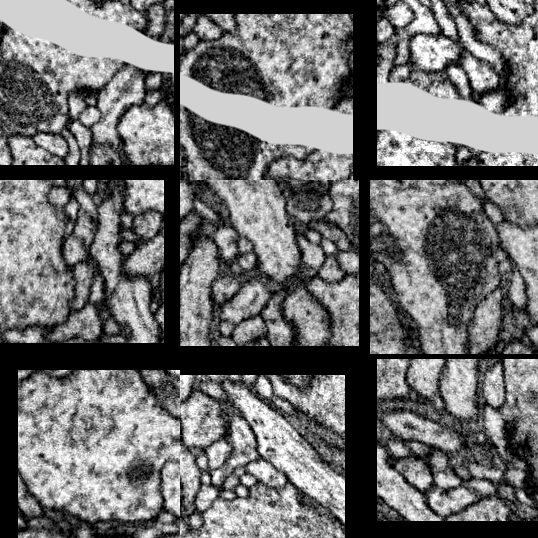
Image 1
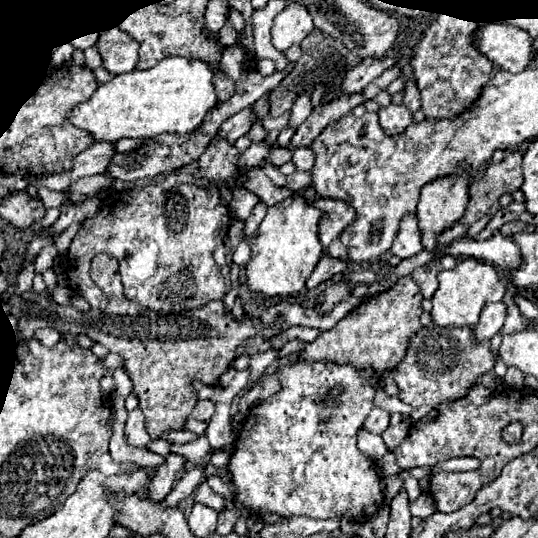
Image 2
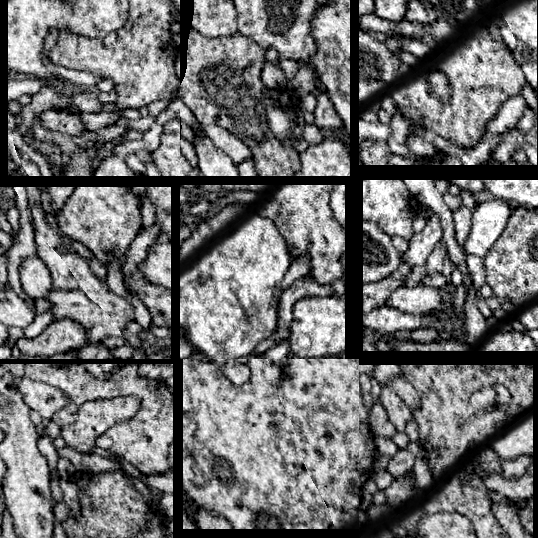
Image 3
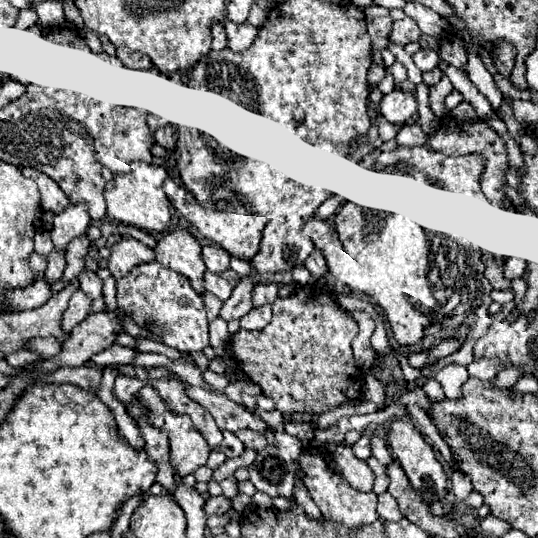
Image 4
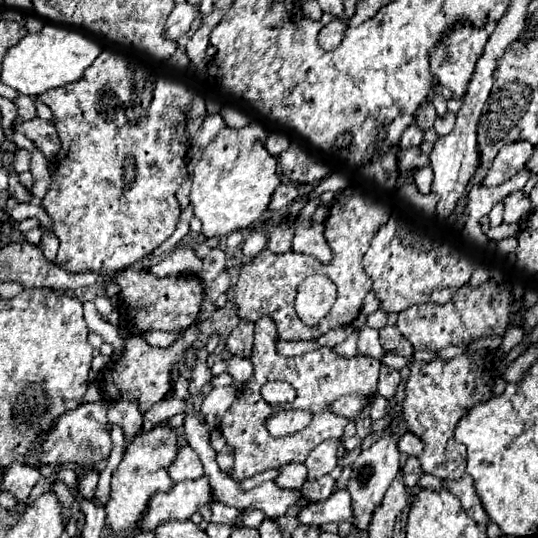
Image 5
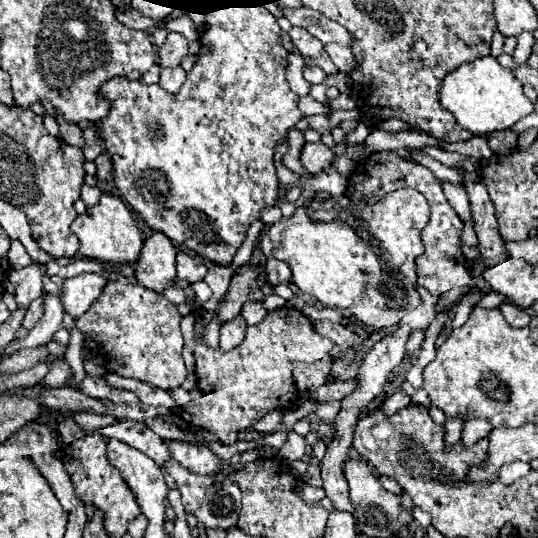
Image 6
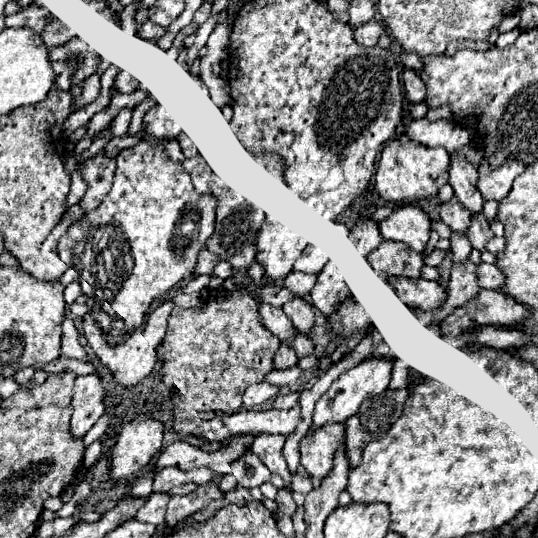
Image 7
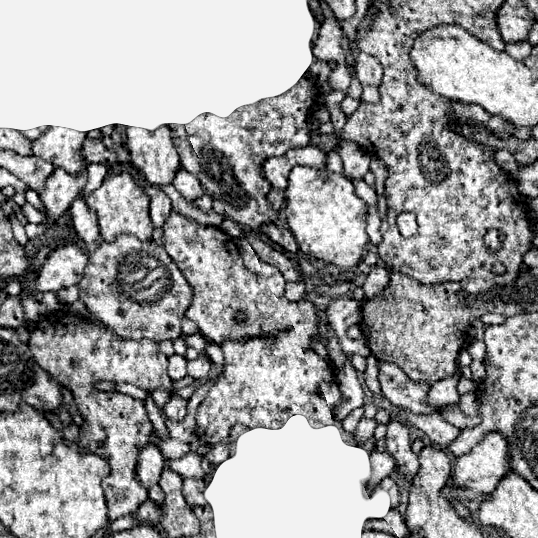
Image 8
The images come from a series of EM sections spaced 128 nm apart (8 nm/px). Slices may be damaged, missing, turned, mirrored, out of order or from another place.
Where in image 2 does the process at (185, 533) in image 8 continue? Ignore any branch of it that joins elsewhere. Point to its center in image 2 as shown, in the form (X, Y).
(400, 524)

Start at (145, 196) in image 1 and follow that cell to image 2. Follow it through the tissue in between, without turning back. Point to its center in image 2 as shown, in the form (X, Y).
(536, 354)

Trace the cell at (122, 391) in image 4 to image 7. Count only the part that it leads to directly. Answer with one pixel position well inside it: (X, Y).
(401, 368)

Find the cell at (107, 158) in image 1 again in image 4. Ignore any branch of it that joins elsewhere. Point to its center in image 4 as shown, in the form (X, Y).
(77, 249)

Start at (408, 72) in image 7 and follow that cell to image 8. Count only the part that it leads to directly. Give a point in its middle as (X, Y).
(94, 151)

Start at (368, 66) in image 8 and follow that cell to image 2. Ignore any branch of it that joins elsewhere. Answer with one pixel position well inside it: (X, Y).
(240, 123)

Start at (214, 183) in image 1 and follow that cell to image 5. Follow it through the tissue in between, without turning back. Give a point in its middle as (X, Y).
(317, 118)

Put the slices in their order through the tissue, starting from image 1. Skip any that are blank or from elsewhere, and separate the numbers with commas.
1, 7, 4, 6, 3, 5, 8, 2

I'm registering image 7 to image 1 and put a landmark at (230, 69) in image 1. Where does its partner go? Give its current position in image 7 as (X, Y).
(346, 84)

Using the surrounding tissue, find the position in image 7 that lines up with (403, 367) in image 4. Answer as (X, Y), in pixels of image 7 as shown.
(144, 379)

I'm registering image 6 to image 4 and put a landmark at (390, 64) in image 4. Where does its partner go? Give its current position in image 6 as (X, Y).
(317, 111)

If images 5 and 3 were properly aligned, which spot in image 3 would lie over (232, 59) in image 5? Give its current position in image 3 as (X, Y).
(352, 409)

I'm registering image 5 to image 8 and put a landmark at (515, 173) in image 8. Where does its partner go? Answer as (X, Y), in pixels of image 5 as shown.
(51, 141)

